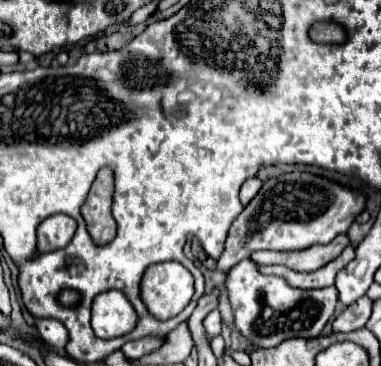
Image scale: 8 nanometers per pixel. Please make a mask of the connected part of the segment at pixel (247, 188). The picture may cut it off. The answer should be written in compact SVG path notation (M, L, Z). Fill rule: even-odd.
M249 178L249 180L241 186L241 194L239 194L241 204L247 206L247 204L251 202L251 198L259 192L259 188L261 188L261 180L259 180L259 178Z

